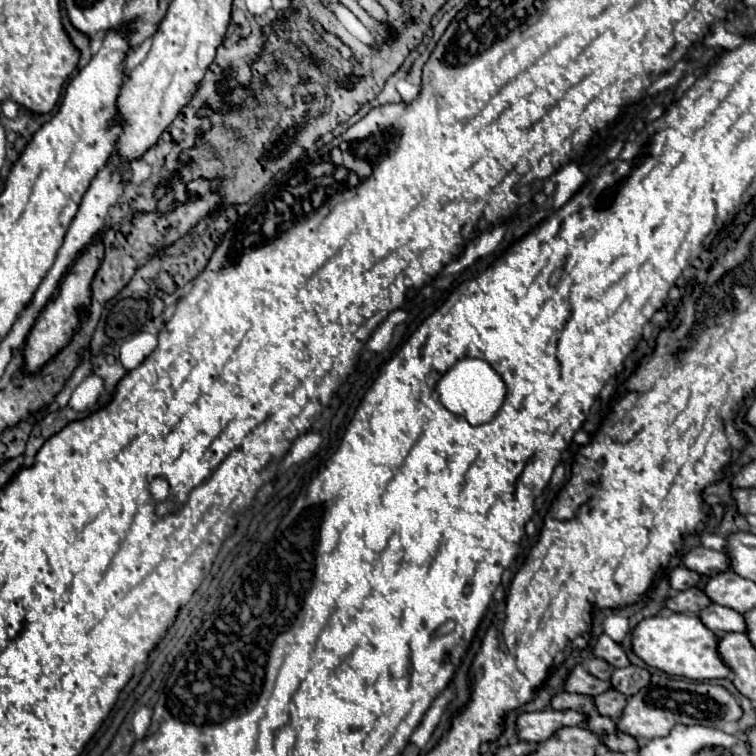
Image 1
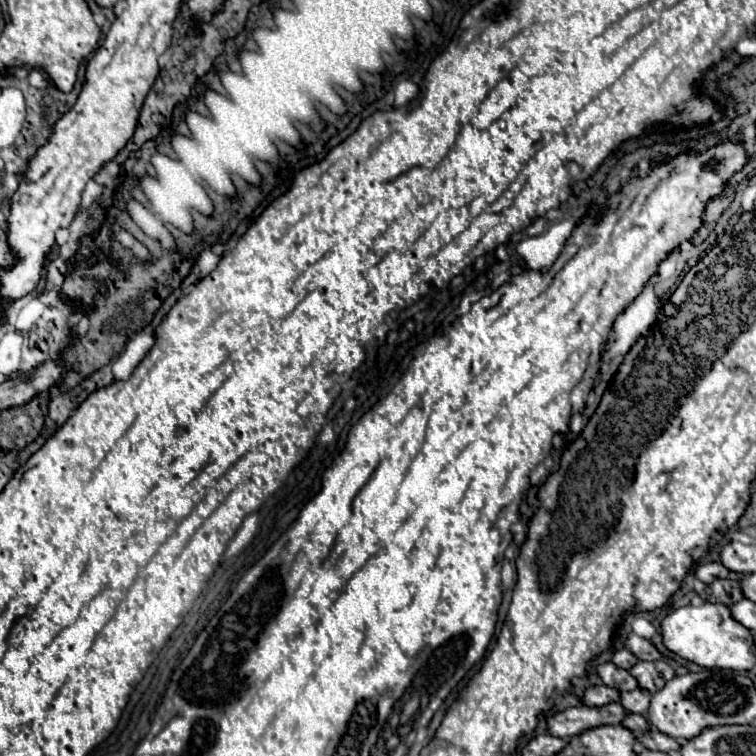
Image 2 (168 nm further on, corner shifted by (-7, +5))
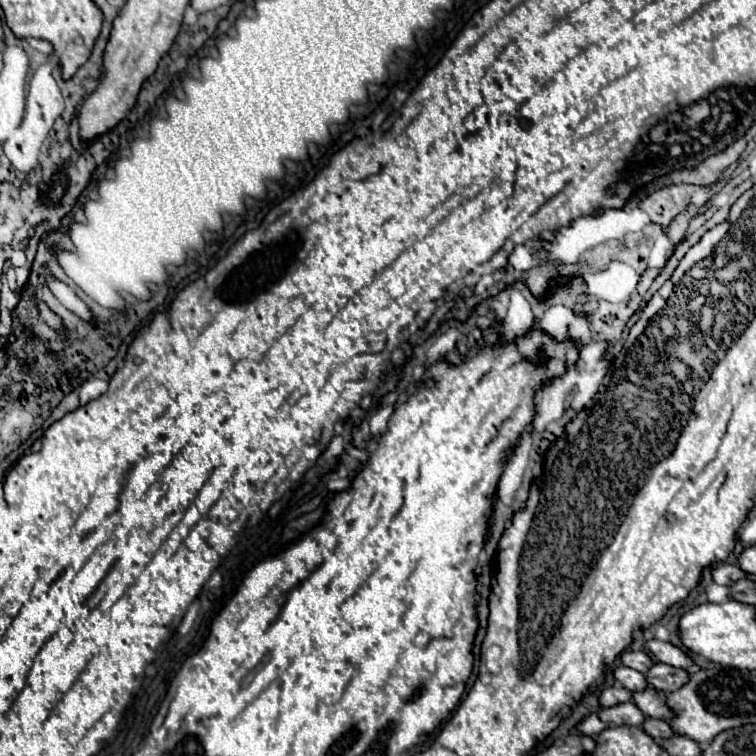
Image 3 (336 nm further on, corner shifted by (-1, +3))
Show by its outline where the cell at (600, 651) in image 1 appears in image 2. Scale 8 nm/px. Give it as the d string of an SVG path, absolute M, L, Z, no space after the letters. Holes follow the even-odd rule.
M631 633L629 637L627 637L627 647L641 659L641 661L655 661L655 659L667 659L667 657L663 657L659 651L657 651L657 647L649 641L649 639L643 639L643 637L639 637L639 635L635 635L635 633Z

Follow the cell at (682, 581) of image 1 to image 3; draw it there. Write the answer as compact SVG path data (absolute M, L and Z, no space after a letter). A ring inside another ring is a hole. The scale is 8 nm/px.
M717 565L711 569L711 577L717 585L731 585L737 579L743 579L745 573L737 565Z

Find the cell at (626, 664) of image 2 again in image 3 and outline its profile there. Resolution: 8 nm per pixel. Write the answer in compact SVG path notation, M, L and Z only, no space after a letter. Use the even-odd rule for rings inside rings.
M625 651L625 653L621 655L621 663L623 663L625 667L631 667L631 669L641 671L641 673L645 673L645 671L653 665L651 657L649 657L645 651Z

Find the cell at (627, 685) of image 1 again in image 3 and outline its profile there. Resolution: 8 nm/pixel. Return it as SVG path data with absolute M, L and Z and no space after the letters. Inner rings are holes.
M655 663L645 673L645 679L647 679L647 683L651 687L655 687L655 689L659 689L663 693L671 693L671 691L677 691L681 685L687 683L687 671L675 669L671 665Z

